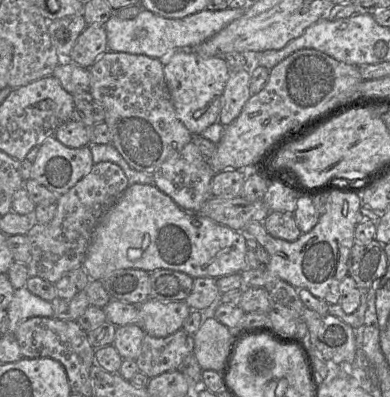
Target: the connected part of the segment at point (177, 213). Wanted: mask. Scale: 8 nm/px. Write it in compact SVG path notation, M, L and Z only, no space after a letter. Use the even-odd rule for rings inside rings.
M132 184L95 227L82 266L90 280L98 281L124 269L140 269L148 273L168 269L185 273L193 279L220 278L247 269L247 250L246 235L243 232L232 230L197 213L183 210L154 184Z

